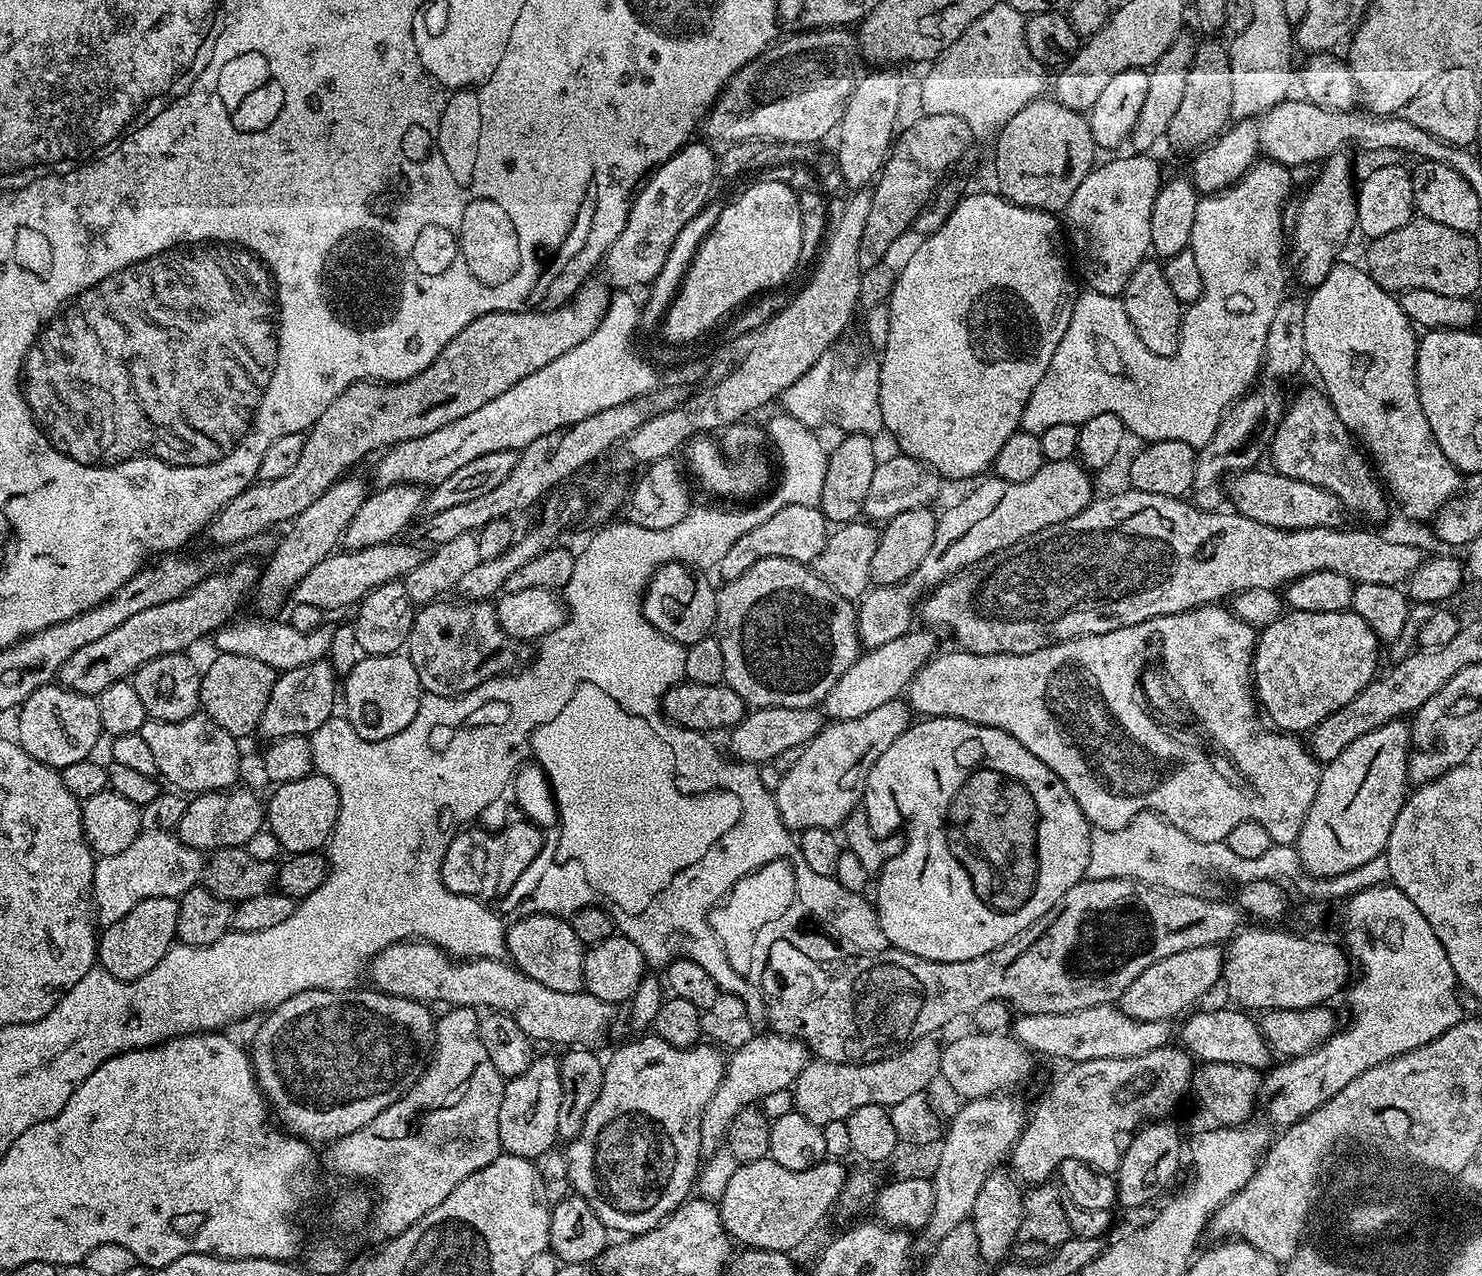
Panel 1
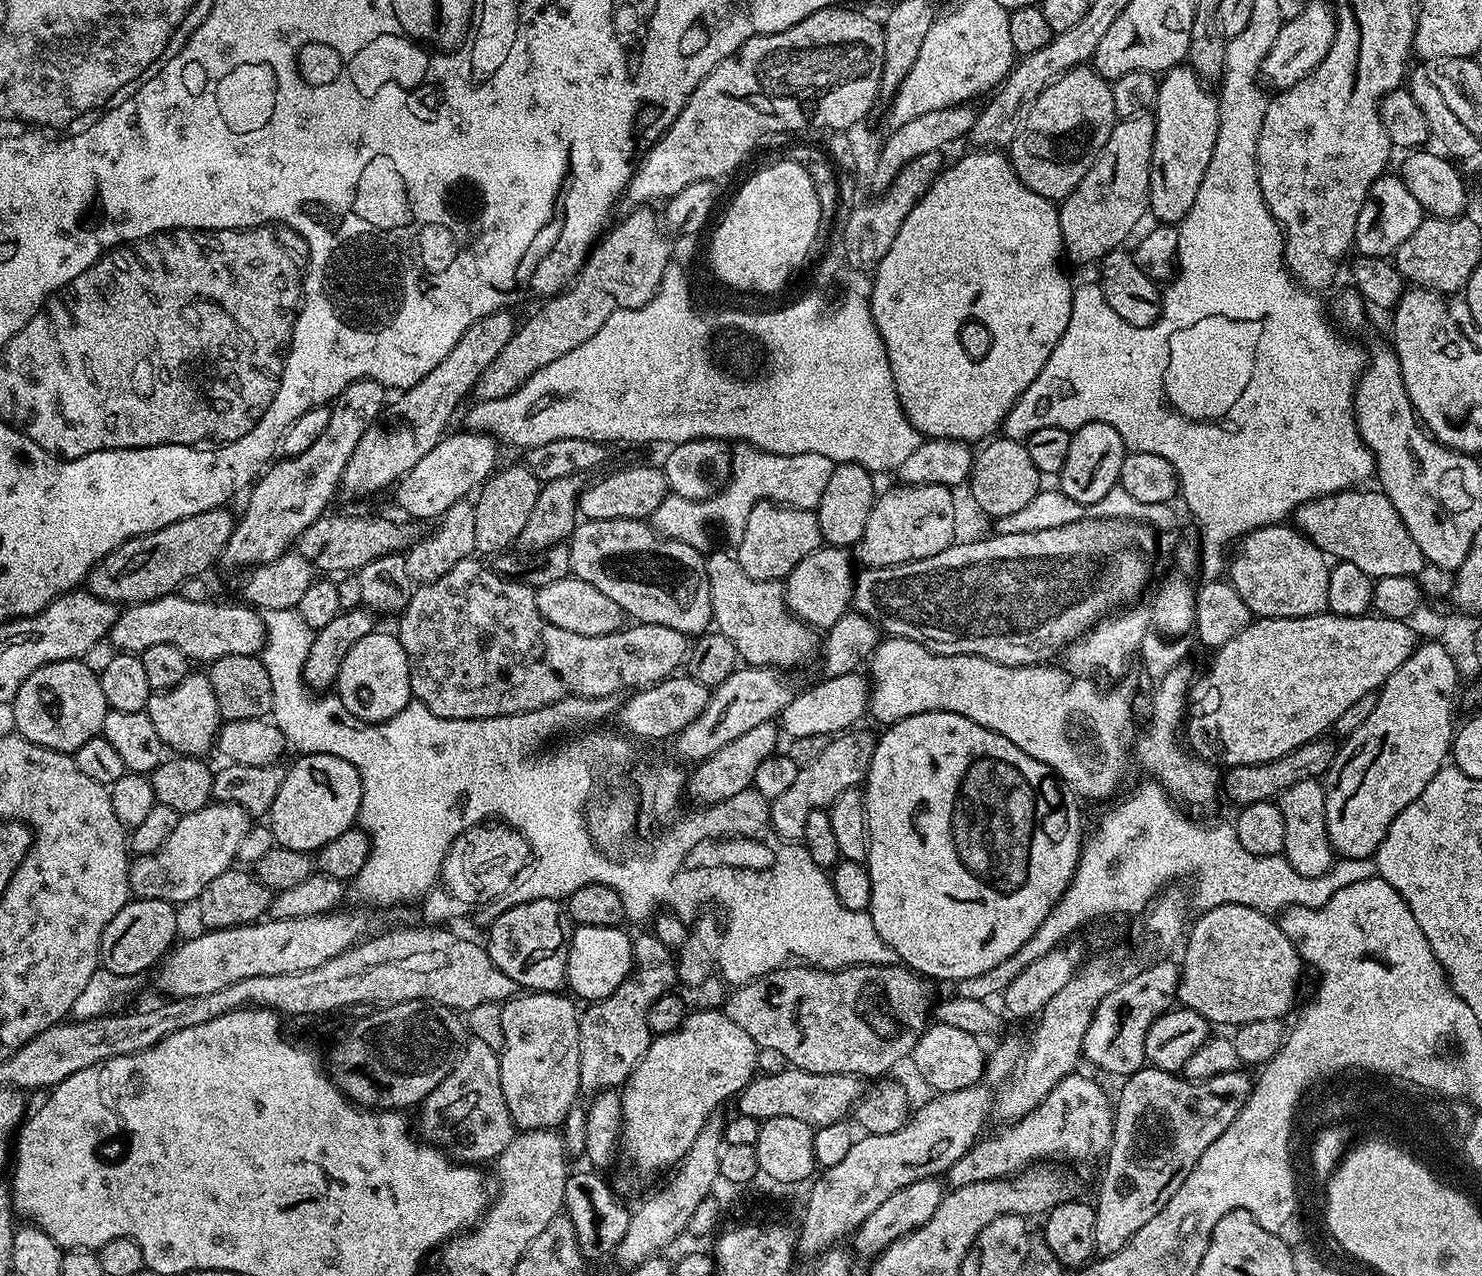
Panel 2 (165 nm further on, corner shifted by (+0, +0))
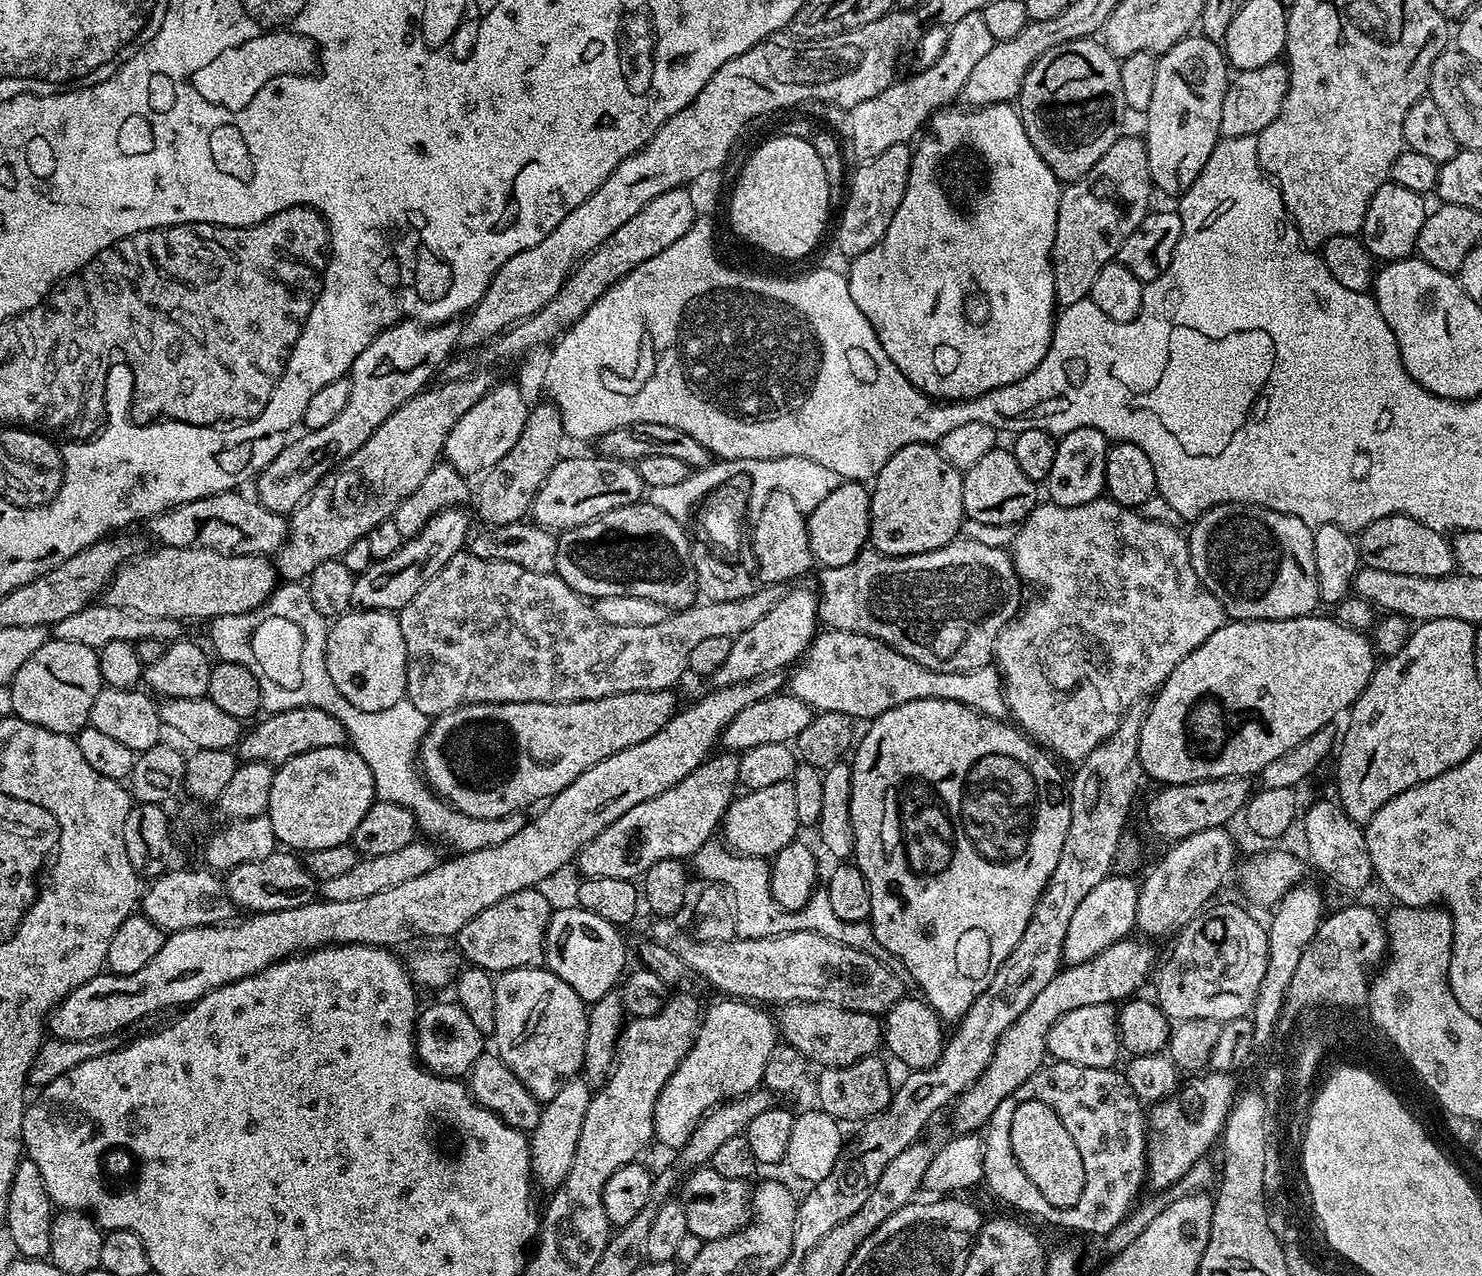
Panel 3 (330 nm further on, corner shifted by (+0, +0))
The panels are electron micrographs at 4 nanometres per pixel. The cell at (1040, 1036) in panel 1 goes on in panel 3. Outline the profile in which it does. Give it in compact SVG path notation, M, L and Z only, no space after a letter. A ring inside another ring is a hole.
M657 917L651 939L677 955L693 975L704 978L723 995L750 1002L818 1001L852 1012L879 1015L906 994L904 983L876 958L845 944L835 943L817 932L787 932L781 936L702 941L680 928L671 917Z

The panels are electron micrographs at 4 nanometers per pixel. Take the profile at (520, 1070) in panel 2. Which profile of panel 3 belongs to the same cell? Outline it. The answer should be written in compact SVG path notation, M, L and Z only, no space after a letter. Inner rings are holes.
M544 966L515 968L499 973L495 981L494 1051L536 1100L550 1101L566 1082L577 1079L584 1067L589 1011L586 1001Z

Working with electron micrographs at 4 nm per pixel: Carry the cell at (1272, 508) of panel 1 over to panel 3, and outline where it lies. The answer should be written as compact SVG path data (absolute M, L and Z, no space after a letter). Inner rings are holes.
M1409 516L1378 518L1359 533L1358 547L1361 561L1374 570L1390 570L1390 574L1414 574L1422 578L1451 576L1456 568L1449 537L1430 530Z

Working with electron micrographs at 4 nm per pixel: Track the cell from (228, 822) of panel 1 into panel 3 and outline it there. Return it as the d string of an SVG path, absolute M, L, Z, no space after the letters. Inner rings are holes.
M291 708L263 718L265 720L261 724L253 723L253 728L249 732L247 729L240 737L238 752L245 761L267 761L272 766L279 766L298 754L306 754L311 748L342 748L349 743L348 732L342 722L321 708Z

